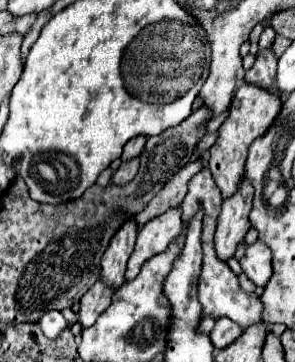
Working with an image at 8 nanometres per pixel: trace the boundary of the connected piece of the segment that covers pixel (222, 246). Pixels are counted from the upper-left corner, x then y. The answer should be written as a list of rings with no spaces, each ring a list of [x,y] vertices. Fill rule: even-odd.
[[[243,180],[239,192],[233,198],[223,200],[221,214],[217,216],[217,230],[215,230],[215,252],[221,256],[223,262],[227,262],[237,246],[243,242],[249,224],[249,212],[253,202],[253,186]]]

